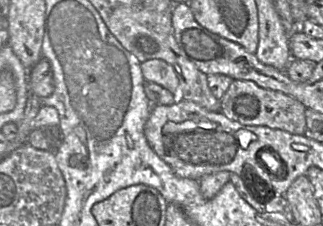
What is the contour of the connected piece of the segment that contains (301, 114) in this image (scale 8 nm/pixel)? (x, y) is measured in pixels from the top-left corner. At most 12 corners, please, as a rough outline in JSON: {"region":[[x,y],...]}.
{"region":[[233,80],[220,112],[242,125],[304,135],[306,107]]}

